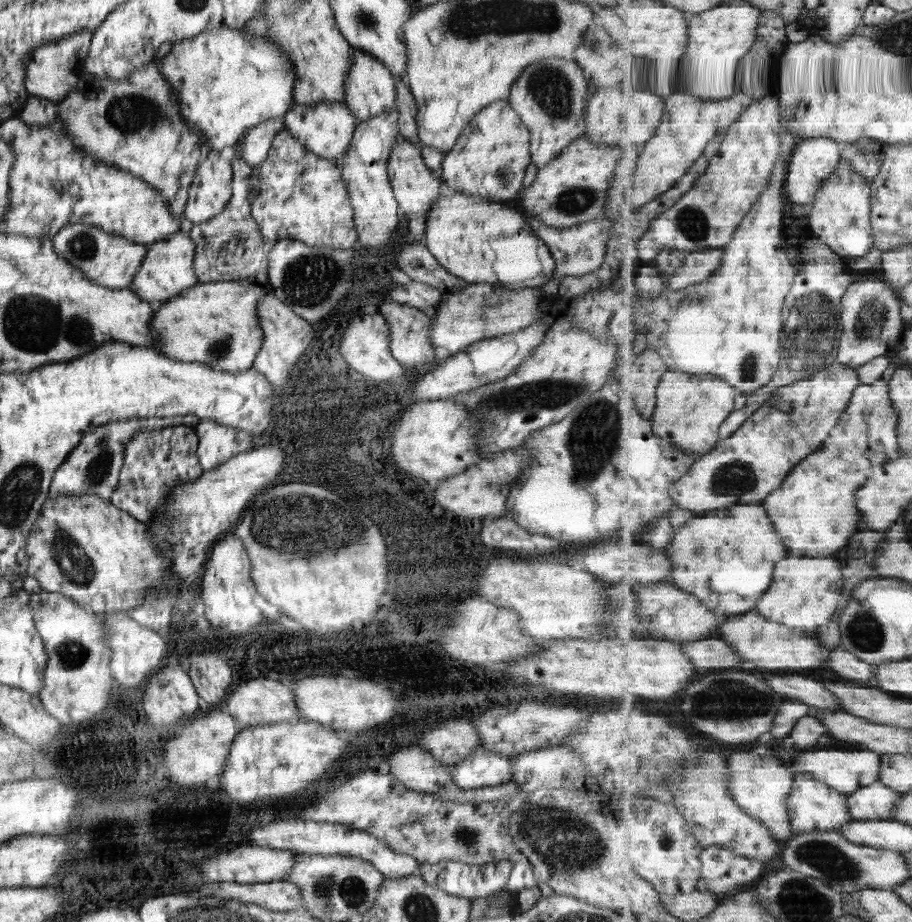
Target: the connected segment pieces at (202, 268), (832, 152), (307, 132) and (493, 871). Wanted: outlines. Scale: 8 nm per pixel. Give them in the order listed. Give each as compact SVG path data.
M237 148L233 150L230 166L232 195L226 207L217 216L205 222L193 223L187 233L191 242L195 244L192 267L199 283L233 281L251 276L258 270L261 258L266 254L265 242L257 223L250 215L247 179L251 168L239 156Z
M806 138L795 149L794 156L790 158L790 166L787 167L789 175L785 180L785 189L790 202L799 204L813 204L818 192L824 188L825 181L837 173L837 167L842 164L842 144L835 138Z
M323 102L316 103L313 107L303 107L292 103L289 111L283 115L282 124L283 130L291 134L293 140L303 144L312 154L337 161L349 149L351 135L357 121L343 103Z
M507 858L498 863L487 864L467 864L454 860L442 860L435 865L420 863L417 874L430 886L439 888L447 894L473 899L493 895L505 888L511 867L512 863Z

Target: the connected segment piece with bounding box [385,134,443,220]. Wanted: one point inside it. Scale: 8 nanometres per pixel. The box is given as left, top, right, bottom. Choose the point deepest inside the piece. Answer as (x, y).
(414, 187)

